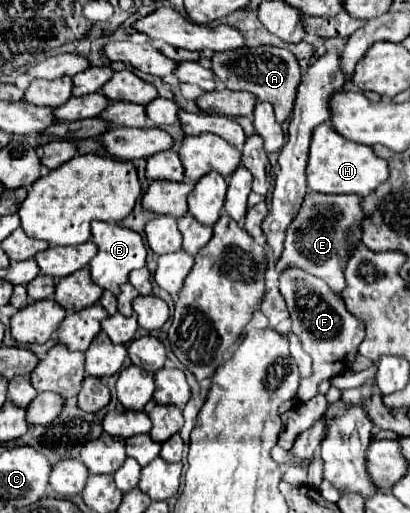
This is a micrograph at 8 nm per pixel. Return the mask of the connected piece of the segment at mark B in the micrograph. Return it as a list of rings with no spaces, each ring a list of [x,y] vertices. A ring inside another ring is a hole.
[[[94,221],[92,223],[92,241],[98,245],[98,255],[94,257],[94,261],[90,261],[92,281],[98,287],[108,289],[114,295],[118,295],[120,293],[120,285],[128,281],[130,271],[142,269],[146,265],[146,247],[144,247],[144,241],[132,229],[120,227],[116,223],[102,223],[102,221]]]

